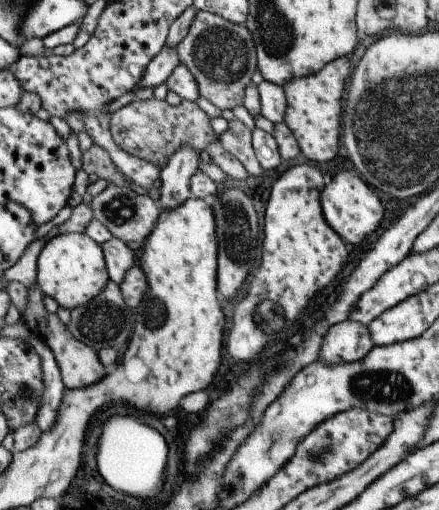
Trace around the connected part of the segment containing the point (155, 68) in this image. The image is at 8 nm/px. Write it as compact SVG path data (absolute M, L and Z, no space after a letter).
M162 46L162 49L146 64L141 80L131 91L146 87L154 88L165 83L165 79L178 64L180 63L175 46Z

